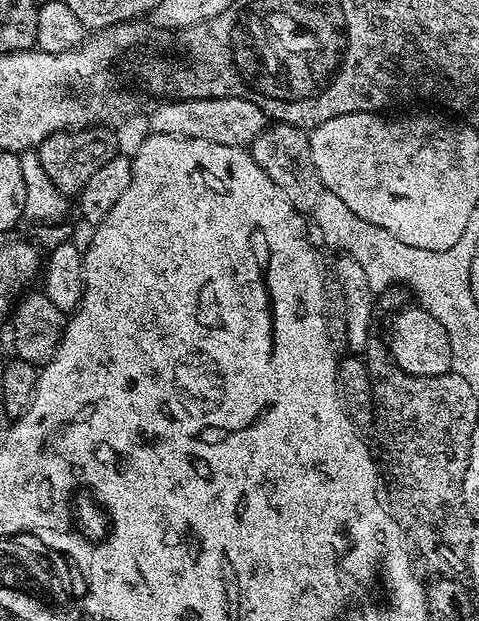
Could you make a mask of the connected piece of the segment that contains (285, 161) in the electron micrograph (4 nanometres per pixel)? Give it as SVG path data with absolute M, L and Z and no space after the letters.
M274 122L253 139L247 150L255 165L259 165L259 169L263 169L263 173L267 173L271 181L275 181L281 195L292 207L300 213L312 212L317 195L323 188L311 157L309 135L302 128Z

